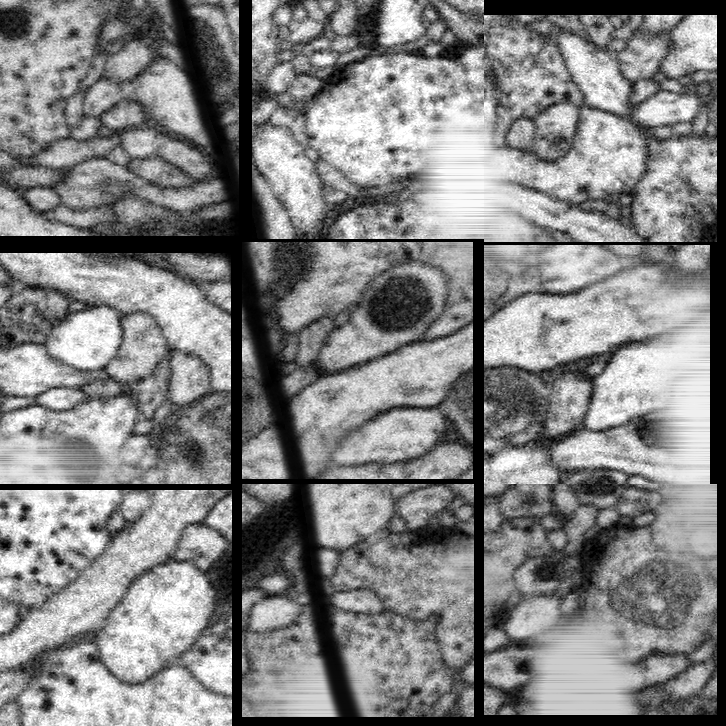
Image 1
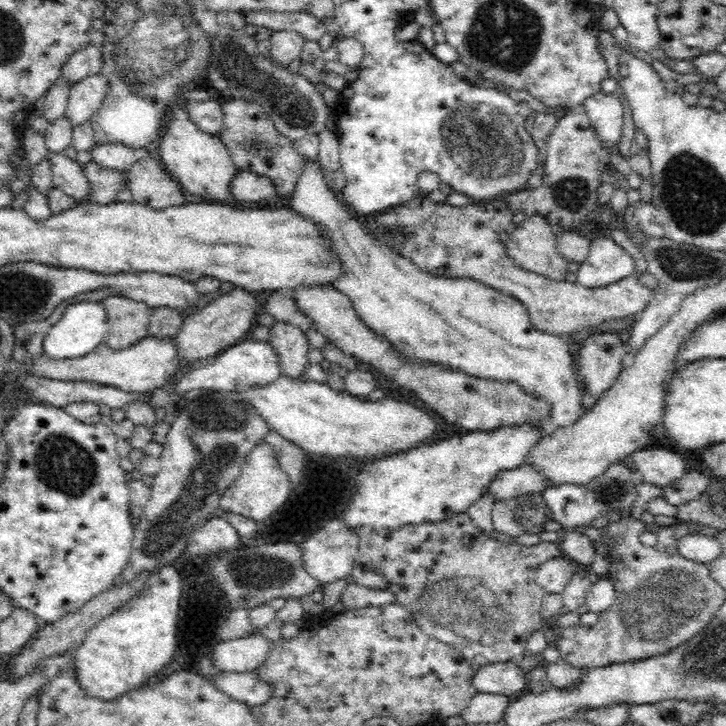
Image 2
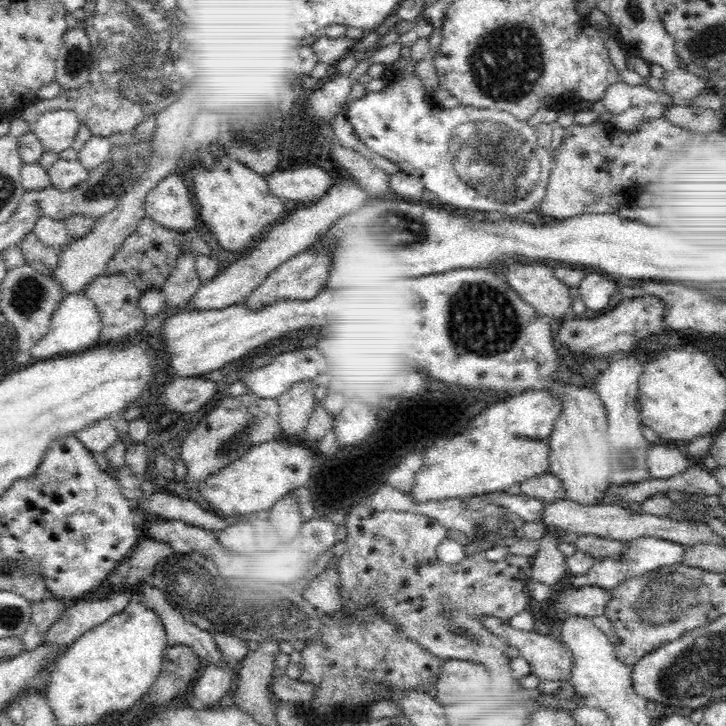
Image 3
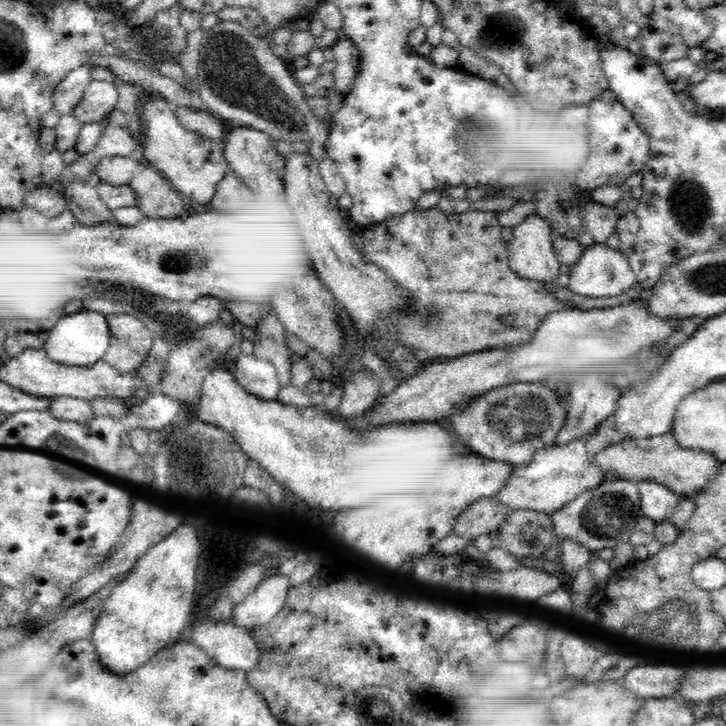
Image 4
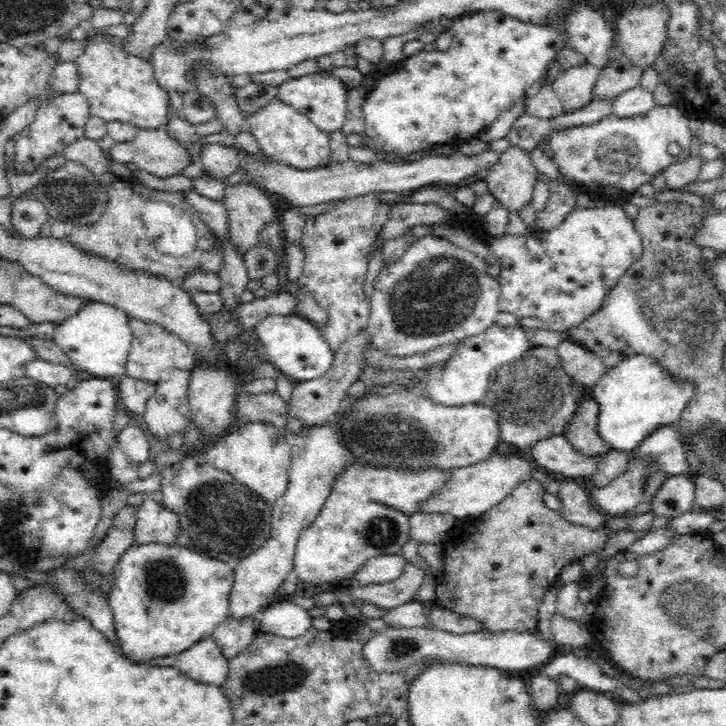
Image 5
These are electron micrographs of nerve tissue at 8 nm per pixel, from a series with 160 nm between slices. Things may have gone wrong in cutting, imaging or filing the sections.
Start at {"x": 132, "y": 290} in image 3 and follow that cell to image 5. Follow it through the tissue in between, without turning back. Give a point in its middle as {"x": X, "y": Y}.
{"x": 154, "y": 349}

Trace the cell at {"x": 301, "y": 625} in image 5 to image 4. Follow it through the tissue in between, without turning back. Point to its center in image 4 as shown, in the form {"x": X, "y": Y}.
{"x": 269, "y": 599}

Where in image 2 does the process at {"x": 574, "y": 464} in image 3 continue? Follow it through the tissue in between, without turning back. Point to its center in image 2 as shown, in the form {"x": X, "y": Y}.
{"x": 458, "y": 323}

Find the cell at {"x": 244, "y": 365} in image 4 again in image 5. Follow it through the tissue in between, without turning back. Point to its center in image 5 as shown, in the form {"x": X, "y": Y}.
{"x": 295, "y": 347}

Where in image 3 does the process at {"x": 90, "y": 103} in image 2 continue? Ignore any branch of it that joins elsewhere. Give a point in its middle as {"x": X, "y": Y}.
{"x": 57, "y": 131}

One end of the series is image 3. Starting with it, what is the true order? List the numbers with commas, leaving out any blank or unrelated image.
3, 2, 4, 1, 5

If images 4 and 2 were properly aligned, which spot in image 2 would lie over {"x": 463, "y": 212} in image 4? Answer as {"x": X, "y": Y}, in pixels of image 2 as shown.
{"x": 466, "y": 201}

